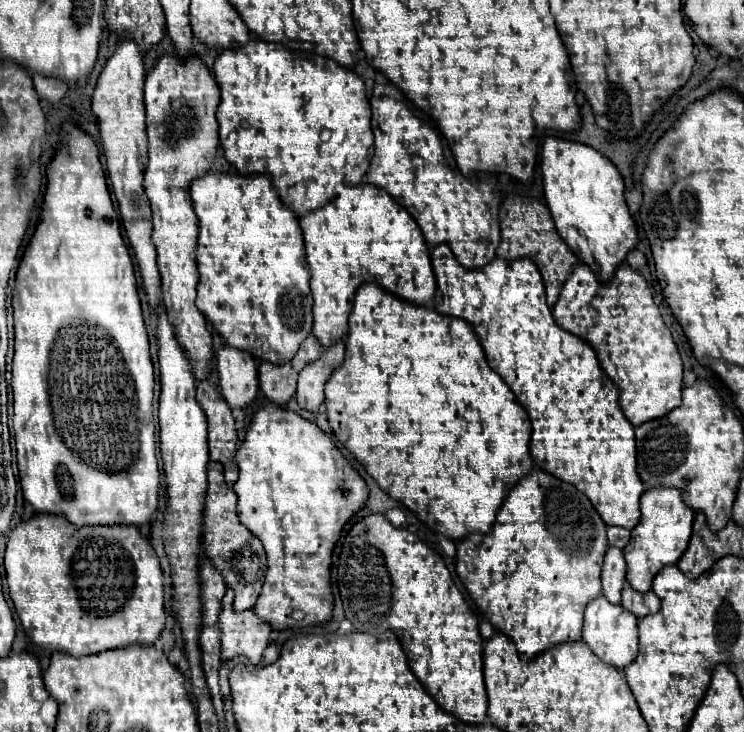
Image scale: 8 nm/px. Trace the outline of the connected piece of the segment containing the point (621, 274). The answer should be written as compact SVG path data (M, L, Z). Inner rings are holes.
M578 264L566 280L552 314L560 328L594 348L602 370L620 390L618 404L624 416L634 426L662 418L678 408L684 386L682 360L640 272L622 264L612 282L600 284L586 264Z

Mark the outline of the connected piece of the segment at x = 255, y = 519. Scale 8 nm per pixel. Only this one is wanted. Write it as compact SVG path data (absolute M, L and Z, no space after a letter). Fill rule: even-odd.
M270 402L254 414L246 432L246 440L236 452L236 464L240 472L234 484L234 492L238 496L236 512L240 522L260 538L268 558L266 580L254 606L256 616L270 624L272 630L328 622L334 608L334 596L330 588L332 550L342 534L344 524L354 514L358 514L368 500L366 482L338 452L330 436L326 436L314 422L308 422L296 412L286 412L282 406L274 406ZM296 610L304 614L300 622L294 620Z

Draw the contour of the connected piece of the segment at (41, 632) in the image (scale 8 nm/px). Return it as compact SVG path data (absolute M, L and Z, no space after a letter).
M34 514L28 522L20 522L10 530L4 568L10 598L26 634L50 652L84 656L134 642L154 644L164 628L164 586L158 556L148 538L134 526L74 528L64 516Z

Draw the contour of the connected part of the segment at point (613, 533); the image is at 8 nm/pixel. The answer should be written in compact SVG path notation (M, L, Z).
M610 526L608 528L608 542L610 546L616 546L616 548L624 548L630 540L630 530L624 530L624 528L618 528L618 526Z

